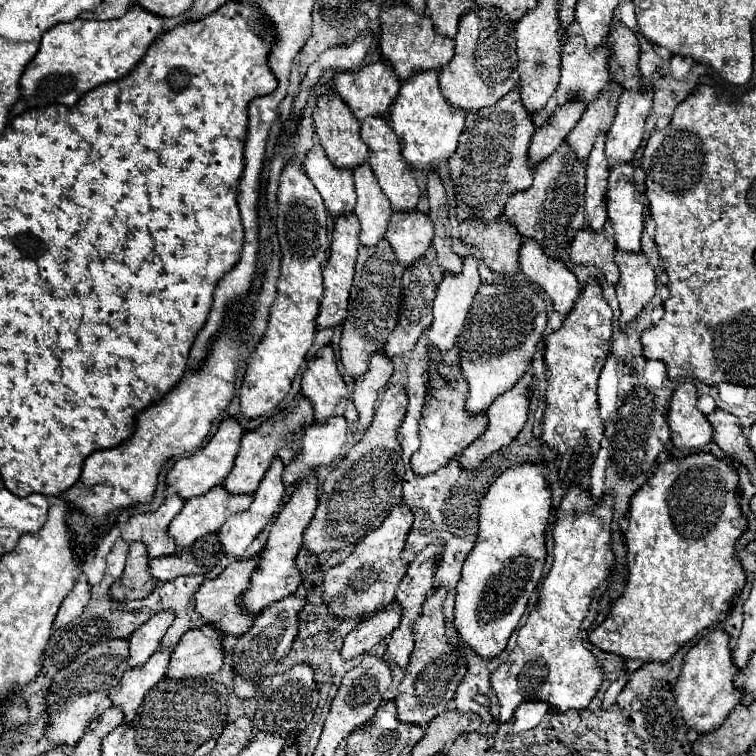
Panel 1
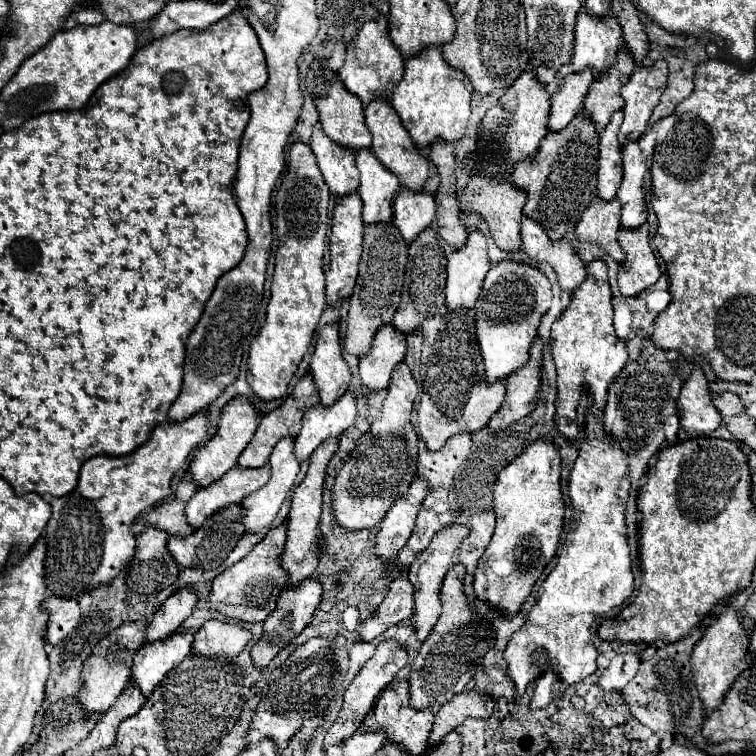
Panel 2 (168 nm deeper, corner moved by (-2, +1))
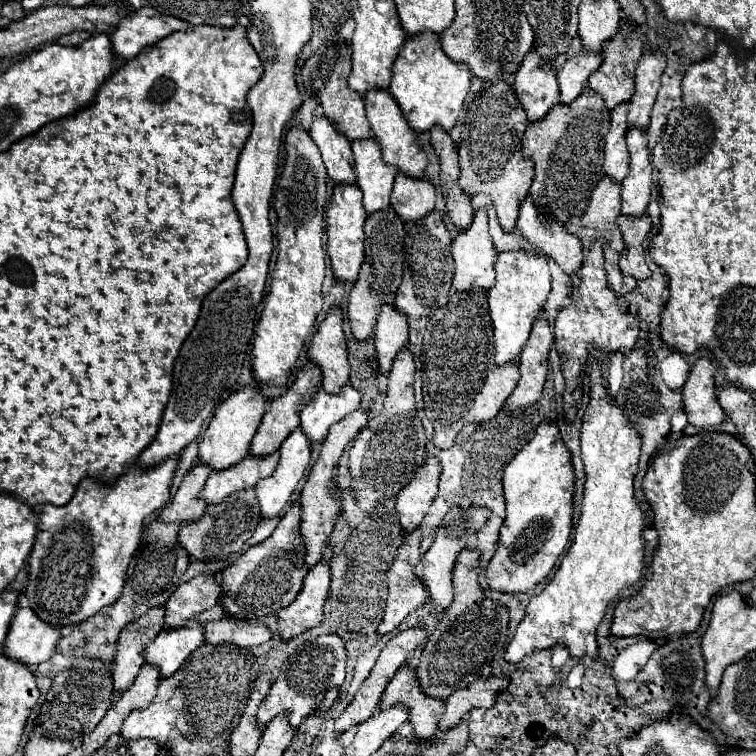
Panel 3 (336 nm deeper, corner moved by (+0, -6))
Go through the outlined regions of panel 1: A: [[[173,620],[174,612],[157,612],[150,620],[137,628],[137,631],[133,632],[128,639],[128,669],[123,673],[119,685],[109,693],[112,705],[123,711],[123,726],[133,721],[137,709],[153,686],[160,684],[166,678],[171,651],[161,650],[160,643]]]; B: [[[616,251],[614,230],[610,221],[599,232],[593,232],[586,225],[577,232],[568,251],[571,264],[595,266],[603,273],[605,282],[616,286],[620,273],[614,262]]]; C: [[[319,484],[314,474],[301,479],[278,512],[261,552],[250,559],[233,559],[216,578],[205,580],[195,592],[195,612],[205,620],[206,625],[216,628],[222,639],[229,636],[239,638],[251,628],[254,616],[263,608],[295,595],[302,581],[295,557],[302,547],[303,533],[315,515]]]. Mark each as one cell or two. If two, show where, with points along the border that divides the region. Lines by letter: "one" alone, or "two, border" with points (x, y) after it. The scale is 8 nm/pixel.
A: two, border (160, 649), (142, 665), (128, 667)
B: one
C: two, border (258, 555), (257, 563), (252, 571), (248, 585), (237, 599), (240, 608), (253, 616)

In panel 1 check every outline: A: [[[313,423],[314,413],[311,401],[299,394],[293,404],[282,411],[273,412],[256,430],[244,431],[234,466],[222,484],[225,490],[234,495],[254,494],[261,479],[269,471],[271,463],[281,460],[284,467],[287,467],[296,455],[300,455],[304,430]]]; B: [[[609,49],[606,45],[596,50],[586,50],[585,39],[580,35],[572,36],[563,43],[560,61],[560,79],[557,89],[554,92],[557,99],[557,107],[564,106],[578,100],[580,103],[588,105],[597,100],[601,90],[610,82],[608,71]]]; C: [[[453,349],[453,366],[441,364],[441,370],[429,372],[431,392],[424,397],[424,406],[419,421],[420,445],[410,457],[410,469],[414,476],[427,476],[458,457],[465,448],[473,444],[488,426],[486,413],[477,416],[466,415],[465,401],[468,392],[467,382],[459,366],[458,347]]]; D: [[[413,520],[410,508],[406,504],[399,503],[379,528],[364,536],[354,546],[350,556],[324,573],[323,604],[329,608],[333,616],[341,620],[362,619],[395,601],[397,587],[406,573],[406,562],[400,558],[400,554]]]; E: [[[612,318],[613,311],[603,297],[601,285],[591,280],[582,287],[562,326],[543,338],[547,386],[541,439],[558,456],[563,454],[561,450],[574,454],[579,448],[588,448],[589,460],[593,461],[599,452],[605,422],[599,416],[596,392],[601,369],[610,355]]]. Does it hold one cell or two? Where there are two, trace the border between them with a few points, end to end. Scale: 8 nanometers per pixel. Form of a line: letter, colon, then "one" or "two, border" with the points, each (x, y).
A: one
B: one
C: one
D: one
E: one

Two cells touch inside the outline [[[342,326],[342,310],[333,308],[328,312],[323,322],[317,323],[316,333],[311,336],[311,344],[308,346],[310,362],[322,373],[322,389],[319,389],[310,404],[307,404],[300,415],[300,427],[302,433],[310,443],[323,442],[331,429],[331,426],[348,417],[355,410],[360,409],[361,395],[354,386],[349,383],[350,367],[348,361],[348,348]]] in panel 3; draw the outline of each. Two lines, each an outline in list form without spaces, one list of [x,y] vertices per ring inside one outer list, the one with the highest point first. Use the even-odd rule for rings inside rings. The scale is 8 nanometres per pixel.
[[[333,308],[323,322],[317,323],[316,333],[308,346],[310,362],[322,373],[322,390],[340,394],[349,383],[348,348],[342,326],[342,310]]]
[[[351,383],[344,386],[340,394],[328,394],[319,389],[312,402],[301,412],[302,433],[310,443],[325,441],[331,426],[360,409],[361,401],[361,395]]]

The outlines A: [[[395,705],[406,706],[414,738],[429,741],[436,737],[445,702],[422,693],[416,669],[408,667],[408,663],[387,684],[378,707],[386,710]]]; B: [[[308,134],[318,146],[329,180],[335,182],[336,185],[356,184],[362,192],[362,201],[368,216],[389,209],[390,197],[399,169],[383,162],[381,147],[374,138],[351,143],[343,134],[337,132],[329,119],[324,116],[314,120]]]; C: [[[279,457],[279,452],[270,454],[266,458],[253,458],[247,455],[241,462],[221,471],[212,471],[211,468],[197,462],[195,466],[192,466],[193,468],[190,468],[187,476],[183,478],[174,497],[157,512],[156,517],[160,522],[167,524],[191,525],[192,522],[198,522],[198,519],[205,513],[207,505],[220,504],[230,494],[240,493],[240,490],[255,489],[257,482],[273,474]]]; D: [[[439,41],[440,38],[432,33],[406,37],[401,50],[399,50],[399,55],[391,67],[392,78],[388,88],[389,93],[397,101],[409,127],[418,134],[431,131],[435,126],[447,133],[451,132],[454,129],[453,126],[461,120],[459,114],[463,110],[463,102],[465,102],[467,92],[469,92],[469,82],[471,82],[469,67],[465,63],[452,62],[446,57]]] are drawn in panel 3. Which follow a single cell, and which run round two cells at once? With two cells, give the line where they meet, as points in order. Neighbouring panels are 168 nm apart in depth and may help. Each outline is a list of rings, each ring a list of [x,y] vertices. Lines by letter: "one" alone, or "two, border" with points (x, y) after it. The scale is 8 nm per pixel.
A: one
B: two, border (352, 143), (353, 172), (356, 183)
C: two, border (212, 471), (206, 477), (199, 492), (200, 498), (206, 505)
D: one

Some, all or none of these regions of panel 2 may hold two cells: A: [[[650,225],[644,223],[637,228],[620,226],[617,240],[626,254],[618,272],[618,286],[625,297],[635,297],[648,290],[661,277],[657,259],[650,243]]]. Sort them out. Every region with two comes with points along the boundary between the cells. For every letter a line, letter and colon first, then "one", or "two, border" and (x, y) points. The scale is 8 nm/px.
A: one

